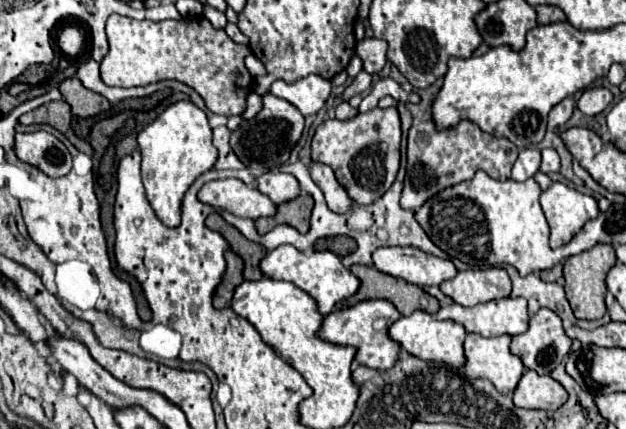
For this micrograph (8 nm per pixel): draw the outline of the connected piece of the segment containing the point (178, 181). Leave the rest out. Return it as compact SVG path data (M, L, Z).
M190 101L172 103L156 121L140 131L138 147L142 151L142 181L146 197L160 221L176 227L180 223L180 205L186 189L198 175L210 171L218 157L218 151L212 145L212 129L206 113Z

